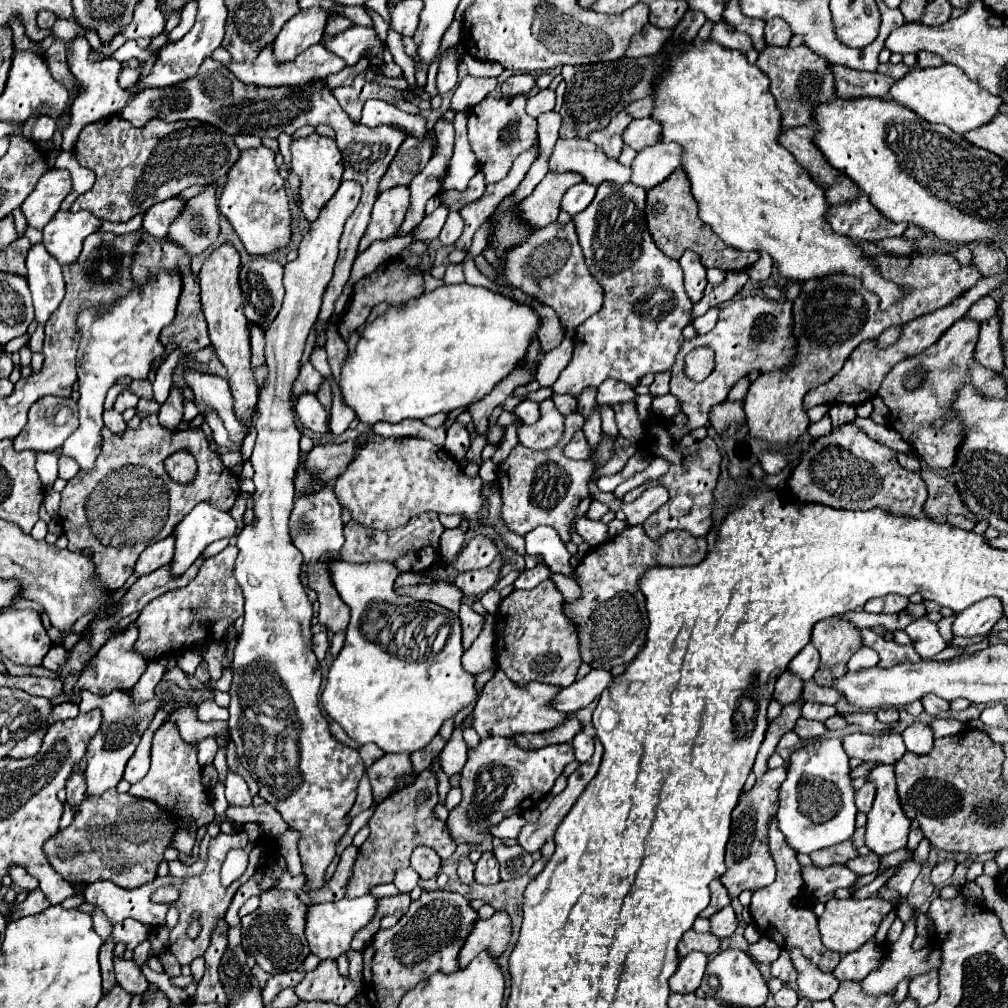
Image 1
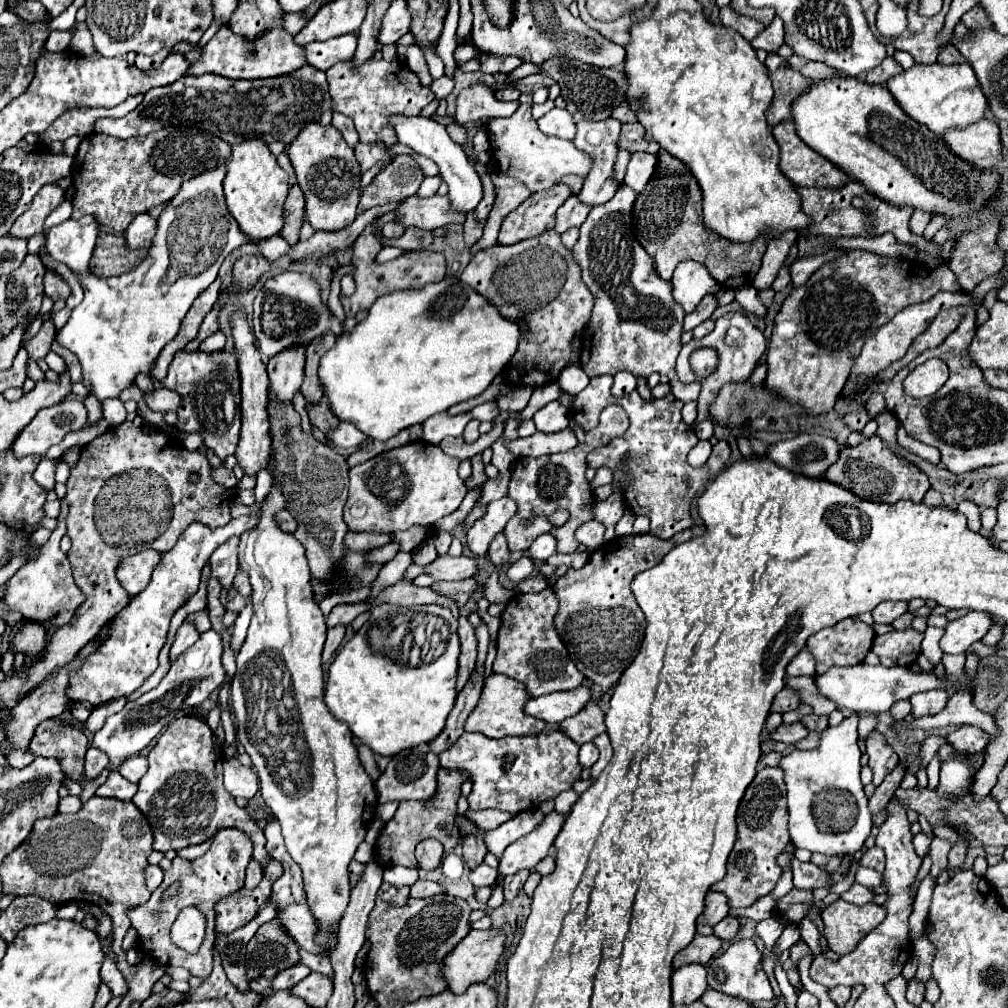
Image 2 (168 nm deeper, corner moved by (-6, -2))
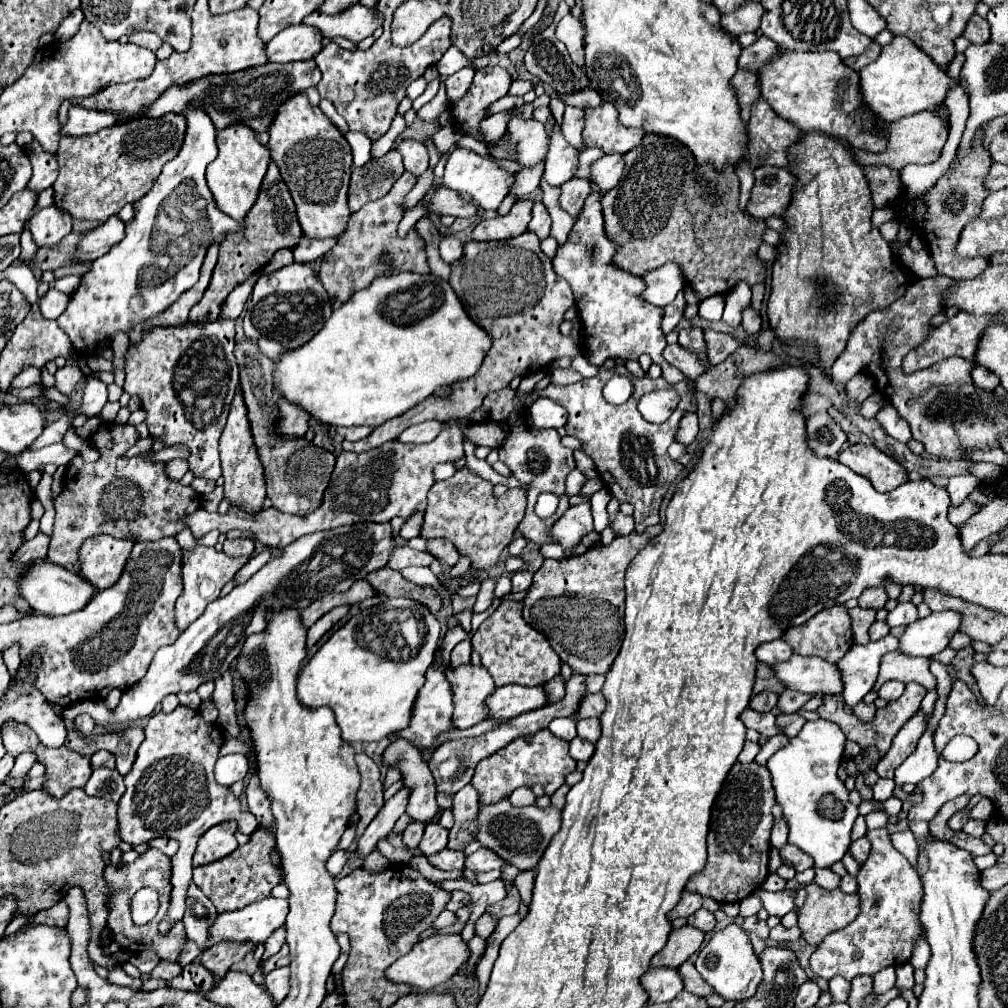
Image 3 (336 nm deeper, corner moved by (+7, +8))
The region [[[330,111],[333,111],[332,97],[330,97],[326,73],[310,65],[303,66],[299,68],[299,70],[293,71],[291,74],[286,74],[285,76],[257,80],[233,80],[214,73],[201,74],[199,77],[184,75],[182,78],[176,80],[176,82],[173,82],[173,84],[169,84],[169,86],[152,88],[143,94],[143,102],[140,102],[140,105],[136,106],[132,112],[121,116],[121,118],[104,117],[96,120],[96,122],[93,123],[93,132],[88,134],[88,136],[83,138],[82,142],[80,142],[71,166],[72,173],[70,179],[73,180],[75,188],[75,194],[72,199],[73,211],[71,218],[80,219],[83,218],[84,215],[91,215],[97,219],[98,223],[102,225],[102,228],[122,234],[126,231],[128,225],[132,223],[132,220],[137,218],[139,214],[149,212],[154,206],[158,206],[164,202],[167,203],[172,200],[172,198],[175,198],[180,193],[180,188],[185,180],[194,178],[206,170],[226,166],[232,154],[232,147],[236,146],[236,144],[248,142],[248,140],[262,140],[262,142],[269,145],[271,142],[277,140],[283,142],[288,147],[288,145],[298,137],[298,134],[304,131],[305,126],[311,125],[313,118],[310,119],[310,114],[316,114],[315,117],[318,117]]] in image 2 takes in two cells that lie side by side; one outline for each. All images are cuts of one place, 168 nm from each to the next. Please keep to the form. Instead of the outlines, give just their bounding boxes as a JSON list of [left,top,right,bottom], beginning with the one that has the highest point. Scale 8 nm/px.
[[93,66,333,147],[70,126,232,234]]

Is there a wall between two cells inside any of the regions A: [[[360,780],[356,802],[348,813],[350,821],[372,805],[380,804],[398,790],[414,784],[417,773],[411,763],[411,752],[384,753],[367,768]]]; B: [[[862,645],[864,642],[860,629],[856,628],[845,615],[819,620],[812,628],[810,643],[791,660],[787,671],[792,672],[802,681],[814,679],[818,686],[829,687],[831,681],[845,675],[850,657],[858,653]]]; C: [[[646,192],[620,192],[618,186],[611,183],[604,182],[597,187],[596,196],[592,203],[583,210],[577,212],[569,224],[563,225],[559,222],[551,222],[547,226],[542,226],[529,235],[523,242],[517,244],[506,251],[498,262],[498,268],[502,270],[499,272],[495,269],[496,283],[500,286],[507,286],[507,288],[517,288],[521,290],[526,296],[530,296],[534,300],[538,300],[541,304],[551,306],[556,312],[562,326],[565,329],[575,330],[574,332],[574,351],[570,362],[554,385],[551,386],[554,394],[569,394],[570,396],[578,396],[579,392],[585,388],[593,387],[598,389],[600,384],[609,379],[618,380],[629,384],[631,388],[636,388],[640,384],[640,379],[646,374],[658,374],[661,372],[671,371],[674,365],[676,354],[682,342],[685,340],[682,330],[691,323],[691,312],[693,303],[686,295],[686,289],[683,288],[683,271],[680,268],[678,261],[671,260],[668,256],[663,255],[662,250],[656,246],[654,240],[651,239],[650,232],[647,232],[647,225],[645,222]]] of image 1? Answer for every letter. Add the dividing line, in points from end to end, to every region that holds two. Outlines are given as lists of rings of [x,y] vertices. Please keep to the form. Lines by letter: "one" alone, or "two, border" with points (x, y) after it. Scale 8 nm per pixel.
A: two, border (366, 771), (370, 788), (374, 804)
B: two, border (810, 643), (817, 649), (818, 653), (818, 665), (812, 676), (813, 678)
C: two, border (573, 221), (584, 263), (603, 292), (602, 305), (598, 311), (575, 329)

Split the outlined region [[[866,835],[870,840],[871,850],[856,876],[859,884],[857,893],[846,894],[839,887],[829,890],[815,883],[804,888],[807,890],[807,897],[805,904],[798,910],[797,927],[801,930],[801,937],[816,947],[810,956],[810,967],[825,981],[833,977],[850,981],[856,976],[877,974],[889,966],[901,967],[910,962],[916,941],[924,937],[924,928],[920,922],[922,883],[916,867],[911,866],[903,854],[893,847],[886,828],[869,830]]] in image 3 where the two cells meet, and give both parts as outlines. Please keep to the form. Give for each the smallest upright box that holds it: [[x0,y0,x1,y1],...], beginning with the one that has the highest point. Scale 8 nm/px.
[[810,828,924,981],[797,883,859,947]]

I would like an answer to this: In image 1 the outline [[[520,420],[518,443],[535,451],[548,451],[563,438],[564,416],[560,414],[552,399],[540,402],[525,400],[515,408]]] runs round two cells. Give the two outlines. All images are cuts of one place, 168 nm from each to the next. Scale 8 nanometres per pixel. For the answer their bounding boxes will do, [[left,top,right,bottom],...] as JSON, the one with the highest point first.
[[515,400,541,425],[518,399,564,451]]

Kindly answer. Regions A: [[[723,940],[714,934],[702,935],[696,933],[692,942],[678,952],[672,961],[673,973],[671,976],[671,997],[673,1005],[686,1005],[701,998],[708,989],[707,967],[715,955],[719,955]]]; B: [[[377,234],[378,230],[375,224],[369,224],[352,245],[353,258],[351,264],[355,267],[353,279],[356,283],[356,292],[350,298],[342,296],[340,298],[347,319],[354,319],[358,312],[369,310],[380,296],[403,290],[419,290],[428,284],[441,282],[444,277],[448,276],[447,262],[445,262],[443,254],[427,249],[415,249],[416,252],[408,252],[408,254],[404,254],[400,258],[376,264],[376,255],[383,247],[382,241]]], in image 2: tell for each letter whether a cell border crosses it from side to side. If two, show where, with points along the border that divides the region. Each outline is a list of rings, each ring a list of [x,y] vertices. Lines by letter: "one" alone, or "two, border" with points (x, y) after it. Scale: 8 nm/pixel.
A: two, border (705, 966), (693, 962), (685, 963), (673, 969)
B: one

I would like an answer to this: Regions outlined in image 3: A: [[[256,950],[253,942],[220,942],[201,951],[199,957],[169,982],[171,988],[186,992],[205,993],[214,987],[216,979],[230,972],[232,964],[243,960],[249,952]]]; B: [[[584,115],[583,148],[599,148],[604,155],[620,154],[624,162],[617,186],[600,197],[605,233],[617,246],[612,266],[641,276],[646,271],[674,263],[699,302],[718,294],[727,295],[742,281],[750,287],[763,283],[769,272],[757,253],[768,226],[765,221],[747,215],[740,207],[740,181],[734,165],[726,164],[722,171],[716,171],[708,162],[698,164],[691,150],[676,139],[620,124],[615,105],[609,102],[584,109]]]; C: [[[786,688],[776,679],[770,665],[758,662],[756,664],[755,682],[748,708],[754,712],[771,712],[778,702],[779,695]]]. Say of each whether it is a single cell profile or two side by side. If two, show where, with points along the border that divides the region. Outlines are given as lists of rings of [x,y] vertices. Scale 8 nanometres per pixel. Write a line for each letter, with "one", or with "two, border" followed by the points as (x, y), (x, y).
A: two, border (196, 960), (206, 969), (216, 978)
B: two, border (644, 133), (636, 145), (621, 154)
C: two, border (752, 695), (763, 690), (774, 691), (778, 695)

